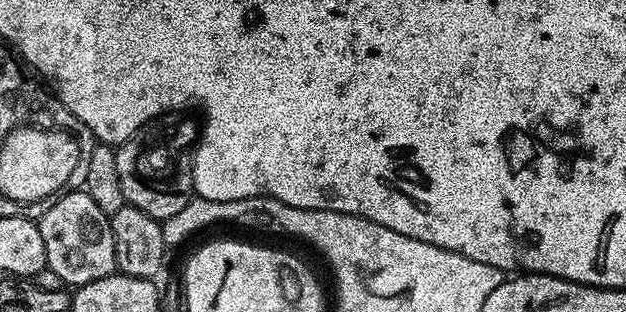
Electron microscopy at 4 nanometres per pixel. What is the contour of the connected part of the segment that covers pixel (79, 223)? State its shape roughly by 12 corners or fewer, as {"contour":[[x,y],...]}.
{"contour":[[84,189],[42,210],[48,270],[76,289],[114,274],[109,216]]}

